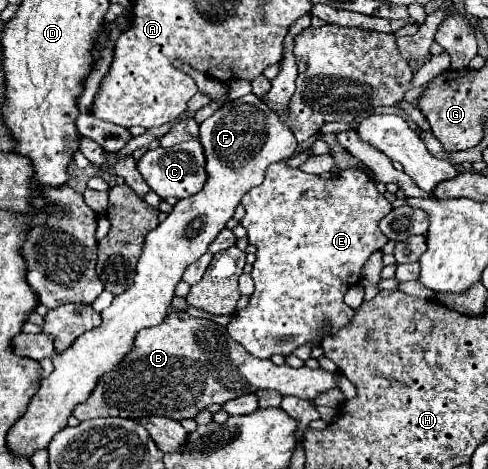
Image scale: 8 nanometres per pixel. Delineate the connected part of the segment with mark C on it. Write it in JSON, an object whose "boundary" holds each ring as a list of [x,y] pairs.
{"boundary":[[[189,140],[183,144],[175,144],[171,148],[153,148],[143,154],[143,158],[137,162],[139,172],[147,180],[153,192],[157,192],[163,200],[165,198],[187,198],[193,196],[203,188],[207,182],[207,170],[205,170],[205,154],[199,140]]]}

